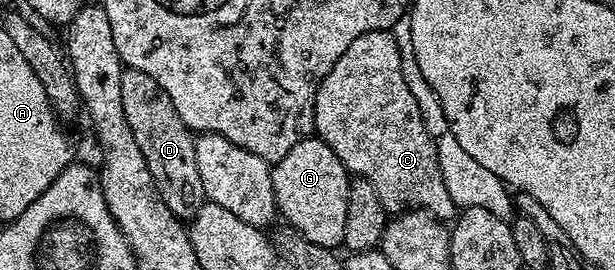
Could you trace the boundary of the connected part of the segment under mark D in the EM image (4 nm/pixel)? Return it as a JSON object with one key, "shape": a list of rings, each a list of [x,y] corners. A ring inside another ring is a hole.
{"shape":[[[124,69],[121,76],[121,108],[129,128],[133,132],[133,140],[137,140],[137,148],[141,148],[141,156],[145,156],[145,164],[161,192],[161,200],[169,204],[169,212],[173,212],[178,218],[190,220],[197,216],[197,212],[203,206],[205,195],[201,184],[201,172],[197,172],[197,152],[195,151],[196,135],[177,116],[177,108],[173,108],[173,100],[153,76],[145,76],[145,72]]]}

